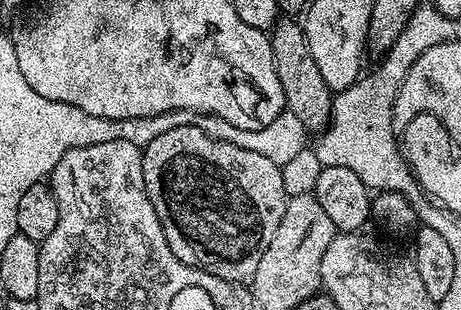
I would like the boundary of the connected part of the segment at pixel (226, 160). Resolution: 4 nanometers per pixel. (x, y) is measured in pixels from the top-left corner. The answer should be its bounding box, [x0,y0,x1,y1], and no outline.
[141,126,287,281]

